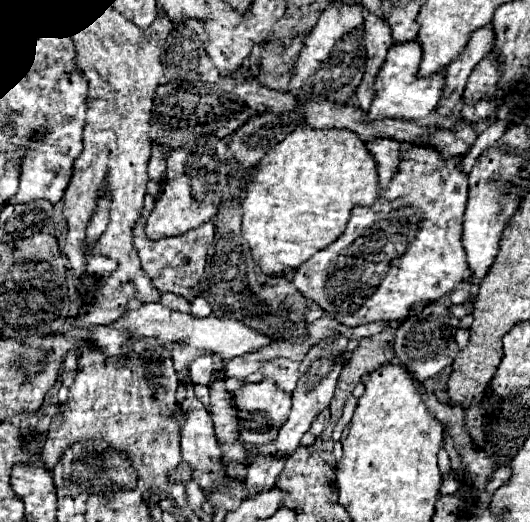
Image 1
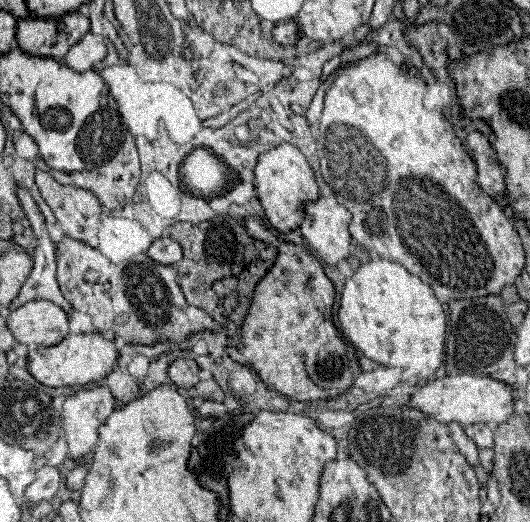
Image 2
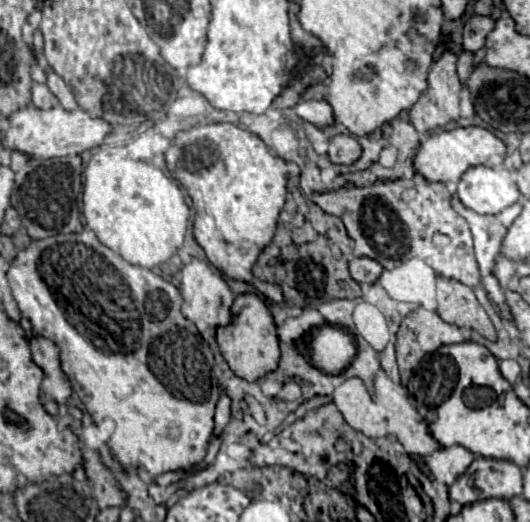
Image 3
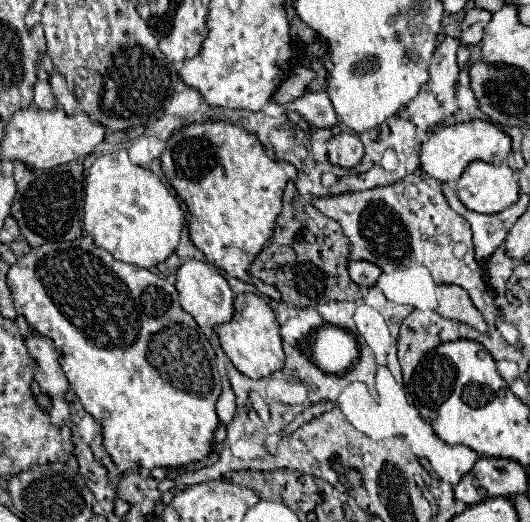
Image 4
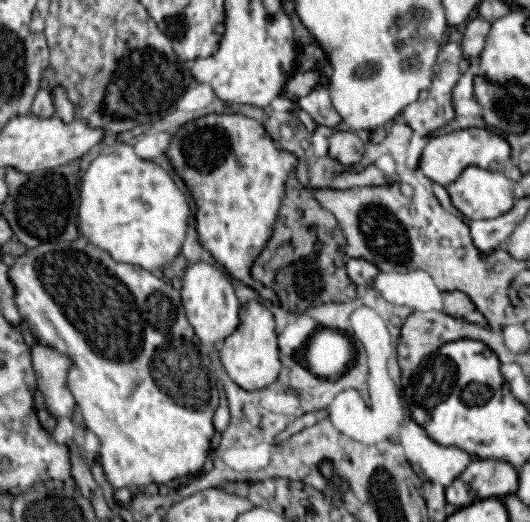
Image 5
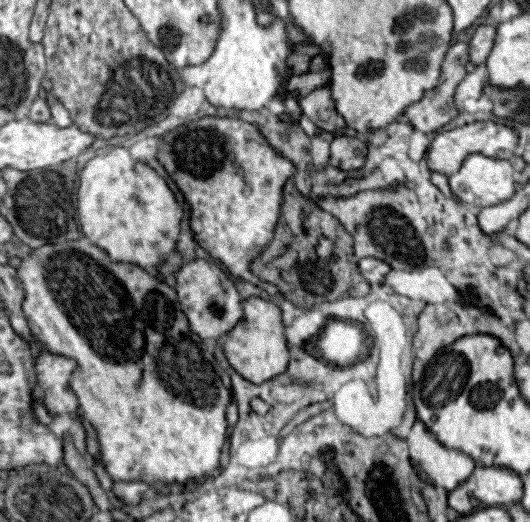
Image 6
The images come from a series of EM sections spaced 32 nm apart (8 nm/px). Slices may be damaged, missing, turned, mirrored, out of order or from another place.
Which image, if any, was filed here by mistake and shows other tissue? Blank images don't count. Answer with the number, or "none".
1

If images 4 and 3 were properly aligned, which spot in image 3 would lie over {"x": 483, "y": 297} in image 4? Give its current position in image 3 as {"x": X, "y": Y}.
{"x": 488, "y": 298}

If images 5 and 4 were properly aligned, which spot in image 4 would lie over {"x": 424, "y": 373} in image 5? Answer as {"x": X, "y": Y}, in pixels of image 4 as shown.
{"x": 425, "y": 372}

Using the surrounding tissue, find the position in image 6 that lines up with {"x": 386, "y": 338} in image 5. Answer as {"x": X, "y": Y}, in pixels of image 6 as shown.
{"x": 401, "y": 330}

